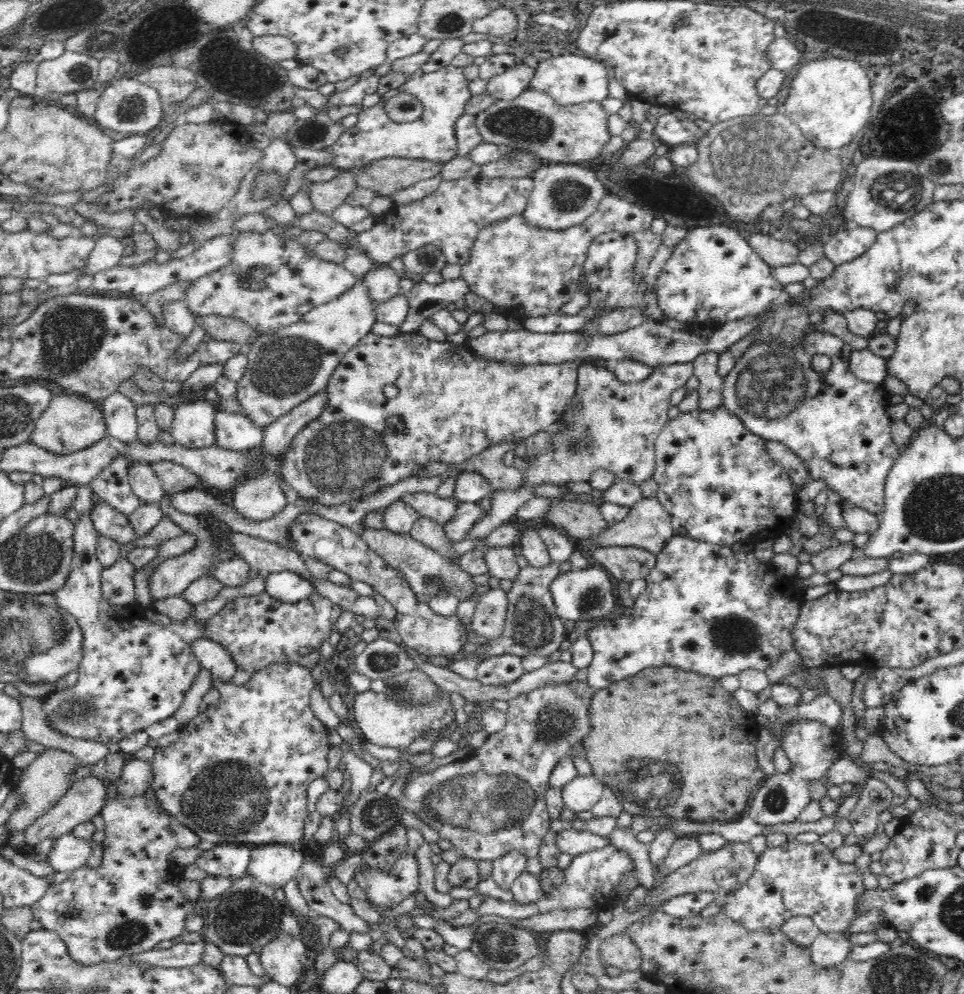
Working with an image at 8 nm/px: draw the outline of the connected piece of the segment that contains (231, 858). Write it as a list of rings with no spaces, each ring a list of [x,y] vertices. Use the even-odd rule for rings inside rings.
[[[218,844],[212,850],[203,851],[202,856],[196,860],[196,866],[214,877],[238,877],[246,874],[251,860],[251,846],[244,844]]]

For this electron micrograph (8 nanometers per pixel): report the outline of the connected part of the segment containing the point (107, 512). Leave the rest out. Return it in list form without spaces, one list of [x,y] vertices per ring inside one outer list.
[[[99,501],[93,505],[91,520],[99,534],[108,536],[120,544],[134,542],[137,538],[146,535],[137,534],[132,529],[129,518],[104,501]]]

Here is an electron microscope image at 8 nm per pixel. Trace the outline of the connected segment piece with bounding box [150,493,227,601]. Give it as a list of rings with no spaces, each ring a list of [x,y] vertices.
[[[167,493],[162,496],[159,505],[163,515],[169,517],[173,523],[182,528],[185,533],[188,532],[195,535],[197,543],[189,552],[166,559],[162,564],[158,564],[158,566],[154,568],[152,580],[150,580],[150,594],[156,601],[168,598],[168,596],[182,596],[184,590],[188,588],[188,585],[193,580],[198,580],[198,577],[206,575],[208,570],[218,563],[218,552],[227,548],[227,544],[224,546],[222,538],[218,538],[216,534],[212,534],[209,530],[204,529],[195,515],[178,512],[176,508],[172,506]]]

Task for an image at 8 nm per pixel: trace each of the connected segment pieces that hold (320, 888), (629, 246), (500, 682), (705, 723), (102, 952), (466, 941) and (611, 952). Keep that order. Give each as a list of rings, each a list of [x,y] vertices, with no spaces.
[[[306,856],[293,879],[298,882],[300,894],[315,915],[320,914],[336,920],[348,933],[369,934],[368,921],[360,918],[351,905],[344,904],[336,898],[326,877],[321,860],[314,856]]]
[[[608,232],[598,236],[591,244],[587,253],[587,260],[583,267],[583,286],[589,287],[592,301],[590,307],[604,310],[604,308],[632,308],[641,306],[647,321],[652,320],[663,324],[668,320],[658,305],[658,296],[654,291],[648,290],[645,282],[634,281],[634,264],[638,256],[638,244],[633,234],[624,232]]]
[[[518,655],[488,657],[477,666],[477,679],[485,685],[506,686],[524,673],[522,657]]]
[[[672,666],[650,667],[627,679],[619,680],[606,688],[595,691],[589,704],[590,734],[582,742],[582,753],[586,755],[592,766],[593,776],[612,789],[623,810],[630,814],[650,817],[668,816],[684,818],[693,822],[707,823],[708,821],[736,821],[745,815],[752,794],[764,782],[766,775],[757,762],[756,744],[758,742],[759,725],[751,712],[745,711],[736,701],[733,694],[726,692],[720,680],[711,676],[700,676],[692,671],[685,671]]]
[[[146,794],[140,797],[118,797],[106,802],[101,810],[105,820],[104,857],[98,868],[82,866],[70,872],[61,883],[54,884],[44,896],[32,904],[34,918],[44,930],[57,932],[66,943],[68,953],[80,965],[130,958],[154,949],[162,940],[178,941],[184,932],[186,918],[195,914],[196,901],[186,899],[180,888],[182,868],[170,863],[168,857],[177,848],[196,847],[202,841],[176,817],[154,807]]]
[[[432,915],[414,916],[412,919],[417,928],[435,930],[445,942],[459,950],[470,950],[470,946],[472,946],[474,932],[476,932],[473,925],[454,927],[451,923],[442,921],[442,918],[432,917]]]
[[[625,932],[604,940],[600,944],[599,955],[603,964],[616,966],[623,971],[638,970],[642,964],[640,949]]]

